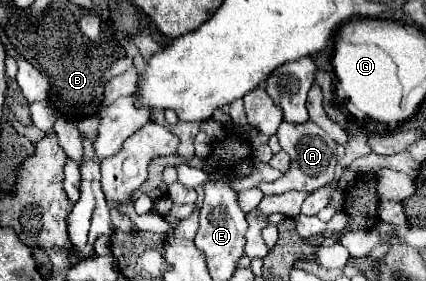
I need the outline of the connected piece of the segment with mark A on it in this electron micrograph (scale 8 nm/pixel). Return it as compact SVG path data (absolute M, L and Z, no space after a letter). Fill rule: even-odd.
M282 122L276 132L280 146L290 154L290 170L276 182L260 182L258 190L262 190L264 196L274 196L274 194L284 194L288 190L304 190L304 192L314 192L322 186L326 186L336 168L336 142L314 122L304 122L304 124L290 124Z

